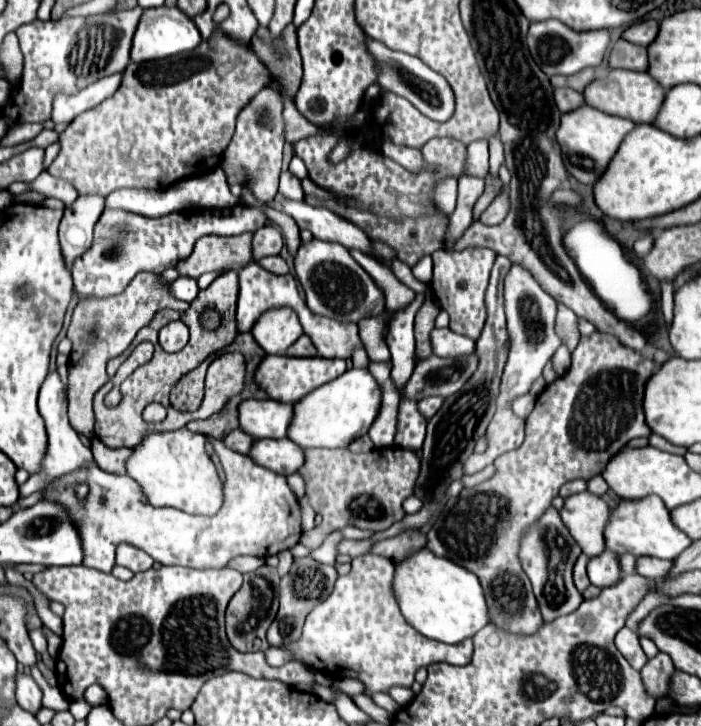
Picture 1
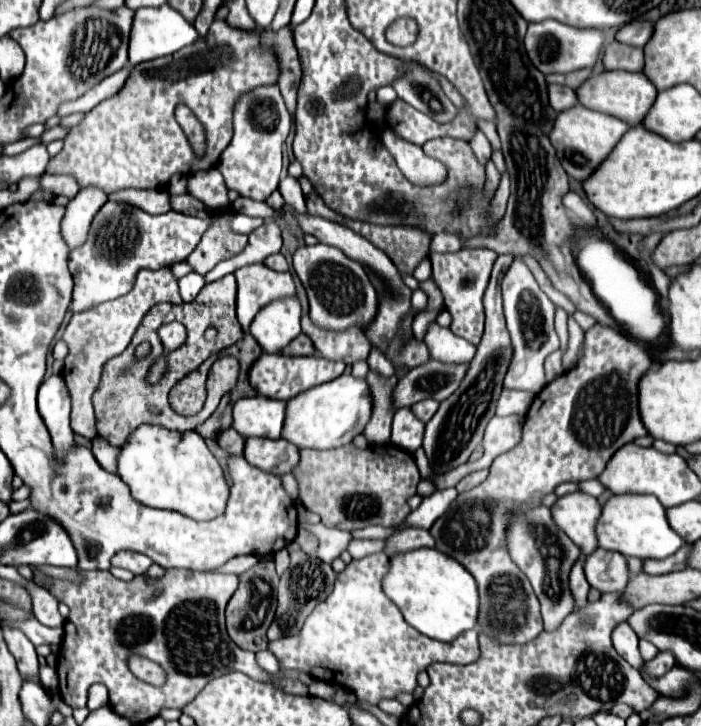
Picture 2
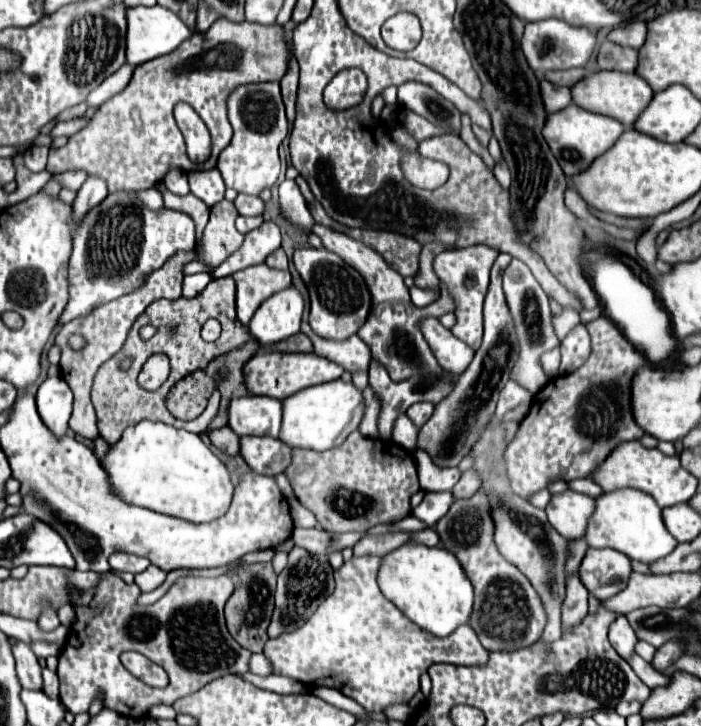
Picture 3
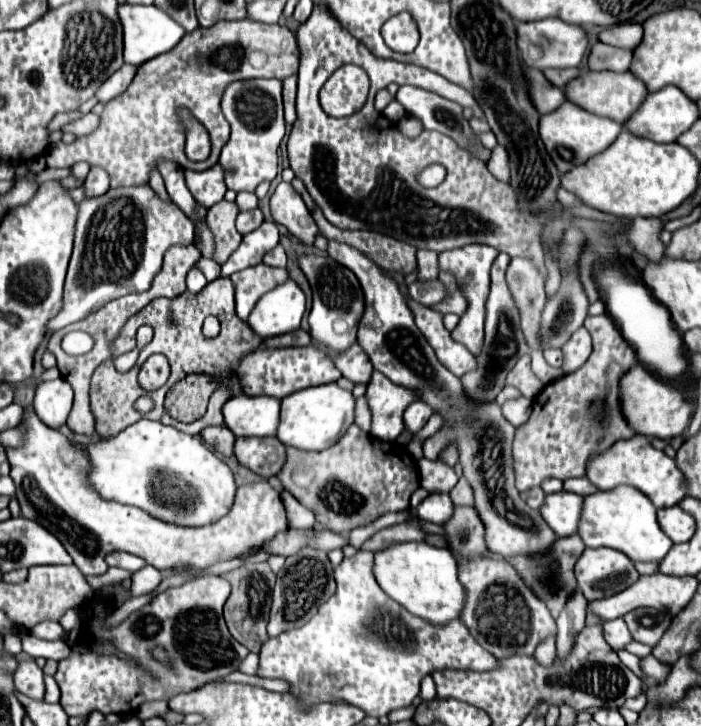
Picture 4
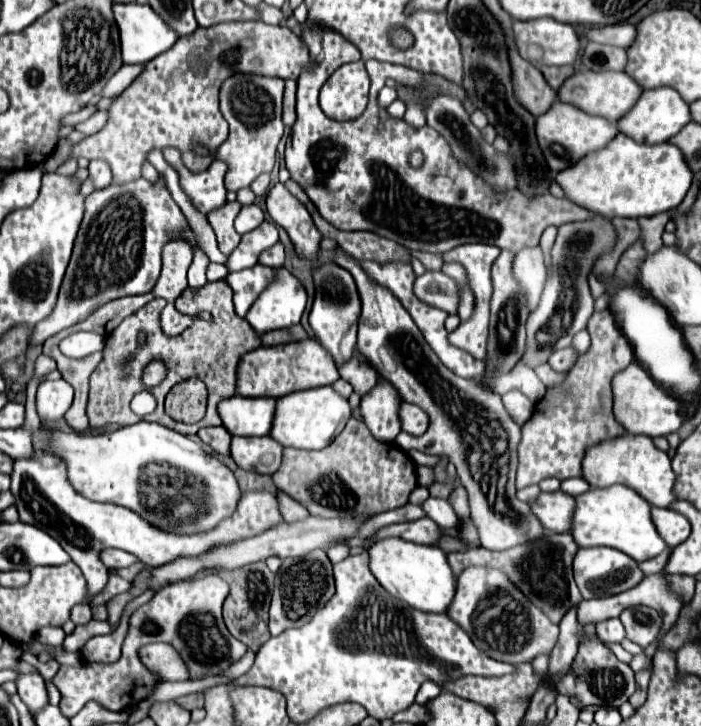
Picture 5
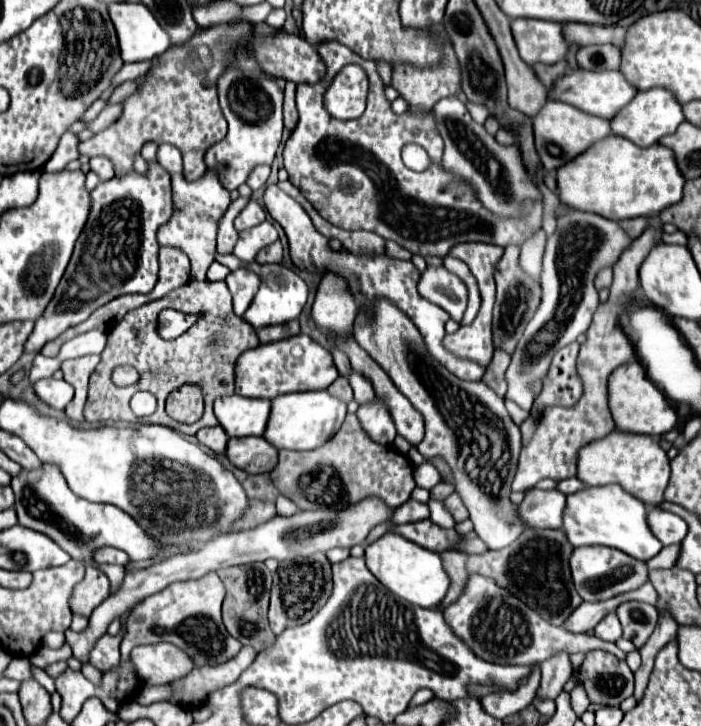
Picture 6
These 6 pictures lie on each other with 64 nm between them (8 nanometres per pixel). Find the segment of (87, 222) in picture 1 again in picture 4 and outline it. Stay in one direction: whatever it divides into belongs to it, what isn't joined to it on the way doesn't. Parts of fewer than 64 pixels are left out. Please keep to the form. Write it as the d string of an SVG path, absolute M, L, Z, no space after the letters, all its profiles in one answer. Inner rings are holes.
M92 166L88 176L86 176L86 196L92 198L92 196L102 196L108 188L110 188L110 178L106 176L106 170L104 168L98 168L98 166Z

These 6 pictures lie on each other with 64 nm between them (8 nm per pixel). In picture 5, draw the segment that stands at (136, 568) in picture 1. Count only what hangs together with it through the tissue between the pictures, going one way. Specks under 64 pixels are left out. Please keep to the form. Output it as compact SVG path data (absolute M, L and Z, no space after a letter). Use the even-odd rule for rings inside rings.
M102 550L102 564L106 566L106 568L126 568L126 566L130 566L130 564L134 564L134 562L138 562L132 554L128 554L124 550Z

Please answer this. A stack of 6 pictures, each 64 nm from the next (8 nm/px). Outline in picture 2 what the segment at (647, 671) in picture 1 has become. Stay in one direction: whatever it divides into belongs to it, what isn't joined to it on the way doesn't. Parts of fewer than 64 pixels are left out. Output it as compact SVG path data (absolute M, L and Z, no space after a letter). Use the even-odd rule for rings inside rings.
M658 652L658 656L656 656L654 660L646 662L646 670L648 670L648 674L652 674L652 676L662 676L662 674L666 674L674 664L676 664L676 660L674 660L674 654L672 654L672 652Z

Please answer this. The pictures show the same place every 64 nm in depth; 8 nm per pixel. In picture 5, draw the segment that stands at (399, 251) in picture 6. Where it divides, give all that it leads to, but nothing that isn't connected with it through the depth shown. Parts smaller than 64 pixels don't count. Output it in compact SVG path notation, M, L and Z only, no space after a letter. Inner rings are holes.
M411 252L412 256L420 258L422 264L426 266L426 270L440 270L444 260L440 254L428 254L428 252Z

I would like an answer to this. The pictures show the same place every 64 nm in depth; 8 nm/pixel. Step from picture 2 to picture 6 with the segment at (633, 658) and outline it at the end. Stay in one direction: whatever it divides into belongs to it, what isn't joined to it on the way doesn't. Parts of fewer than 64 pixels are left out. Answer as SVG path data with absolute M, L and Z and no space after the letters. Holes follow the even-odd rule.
M614 612L606 614L600 624L594 628L594 634L600 638L600 640L608 640L608 642L616 642L620 636L622 636L622 626L618 622L618 616Z

